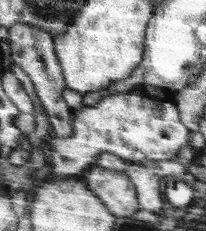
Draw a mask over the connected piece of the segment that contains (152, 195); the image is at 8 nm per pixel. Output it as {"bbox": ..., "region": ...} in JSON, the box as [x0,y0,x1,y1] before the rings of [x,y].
{"bbox":[127,159,188,210],"region":[[[177,159],[148,160],[145,162],[131,162],[127,173],[138,186],[139,201],[143,209],[161,210],[164,195],[161,192],[163,178],[171,176],[183,176],[188,165],[179,162]]]}

